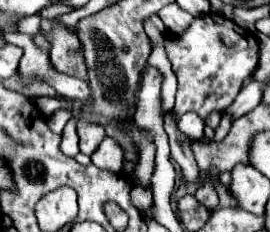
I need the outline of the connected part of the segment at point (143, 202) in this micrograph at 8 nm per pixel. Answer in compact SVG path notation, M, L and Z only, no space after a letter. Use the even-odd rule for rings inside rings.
M134 185L132 191L130 191L130 203L134 207L138 207L140 211L146 211L150 207L150 203L152 203L152 191Z

